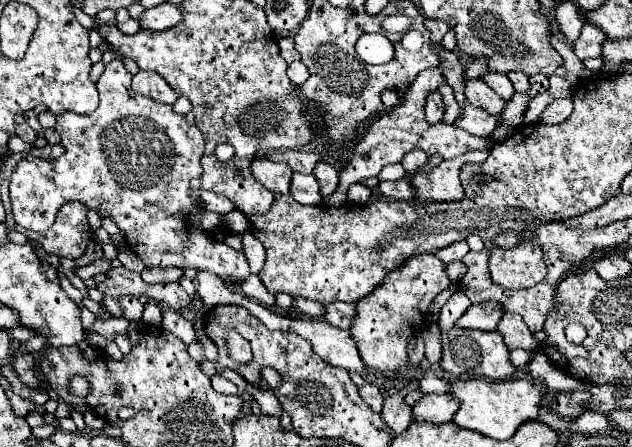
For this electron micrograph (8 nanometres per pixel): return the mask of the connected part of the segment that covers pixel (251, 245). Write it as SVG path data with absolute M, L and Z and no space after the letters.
M250 231L246 235L242 235L242 241L244 241L242 251L250 259L250 267L252 269L262 269L264 267L264 245L260 241L256 241L256 235L250 233Z

